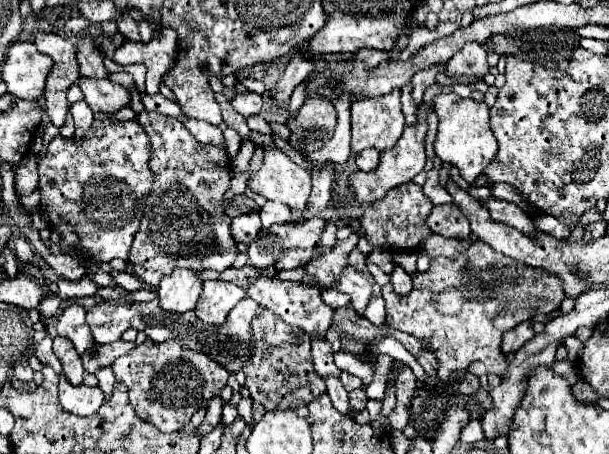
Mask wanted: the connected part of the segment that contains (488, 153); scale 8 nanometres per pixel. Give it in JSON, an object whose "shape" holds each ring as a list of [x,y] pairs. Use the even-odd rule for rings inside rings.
{"shape":[[[443,91],[433,99],[435,113],[439,117],[439,127],[437,127],[437,139],[433,143],[437,157],[443,163],[457,165],[461,171],[461,177],[467,183],[473,183],[487,163],[495,157],[497,151],[497,141],[493,131],[489,129],[489,107],[485,101],[473,101],[473,99],[463,99],[453,91]]]}

